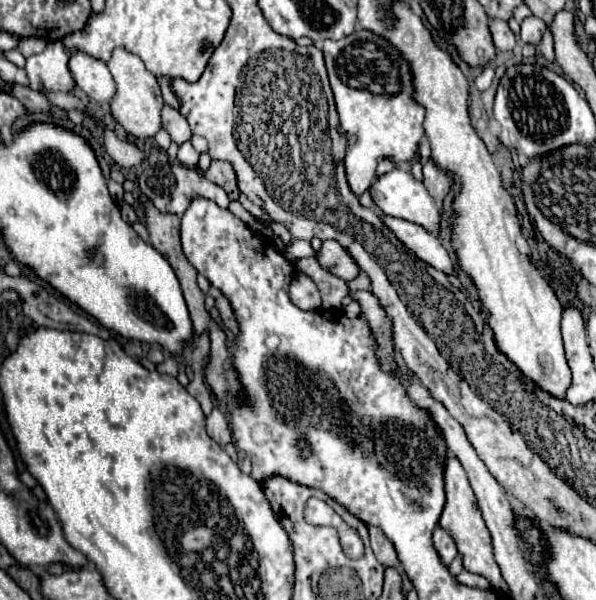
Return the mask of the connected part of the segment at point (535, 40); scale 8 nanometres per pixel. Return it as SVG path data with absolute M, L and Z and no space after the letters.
M531 16L531 18L527 18L527 20L521 24L521 42L537 46L537 44L541 42L543 32L545 32L545 24L543 24L543 20Z

